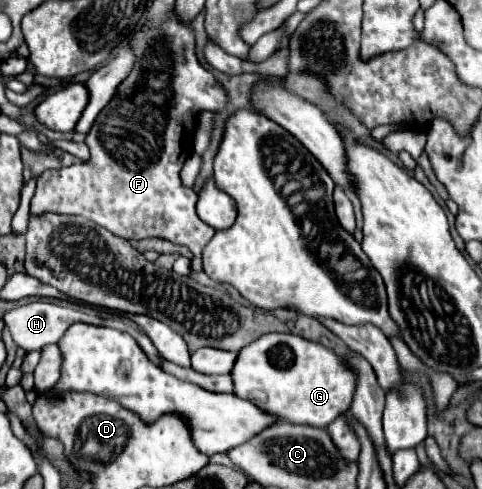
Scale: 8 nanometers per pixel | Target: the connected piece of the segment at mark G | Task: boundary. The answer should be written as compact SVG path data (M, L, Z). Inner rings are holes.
M263 334L247 344L231 370L233 394L289 424L325 428L341 416L353 398L355 374L329 348L297 334Z

